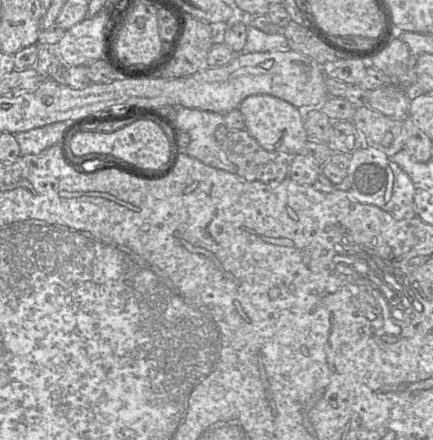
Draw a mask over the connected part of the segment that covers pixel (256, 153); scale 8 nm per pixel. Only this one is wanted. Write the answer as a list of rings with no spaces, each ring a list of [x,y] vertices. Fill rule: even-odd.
[[[220,125],[214,137],[235,166],[235,175],[246,181],[278,183],[288,177],[295,155],[265,150],[246,129],[229,130],[225,125]]]

